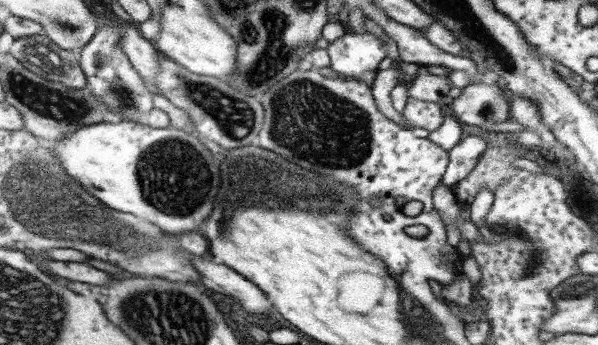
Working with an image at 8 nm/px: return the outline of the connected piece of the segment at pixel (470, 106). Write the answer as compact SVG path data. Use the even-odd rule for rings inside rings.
M470 84L450 106L457 121L465 126L490 128L511 118L510 105L497 84Z

